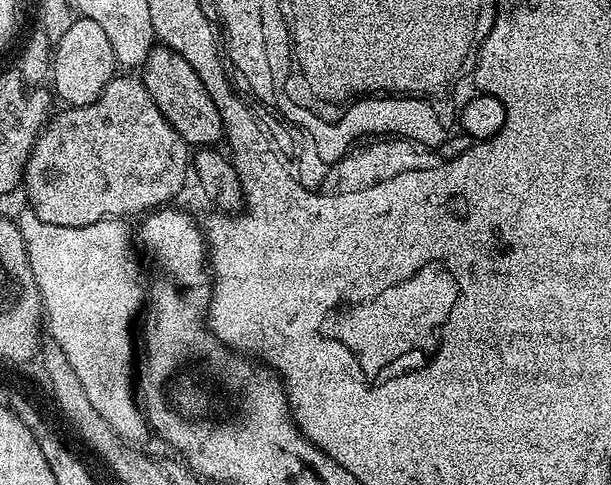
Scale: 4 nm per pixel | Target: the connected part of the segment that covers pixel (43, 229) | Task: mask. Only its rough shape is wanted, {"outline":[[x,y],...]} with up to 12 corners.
{"outline":[[18,215],[51,340],[125,440],[150,435],[123,218]]}

